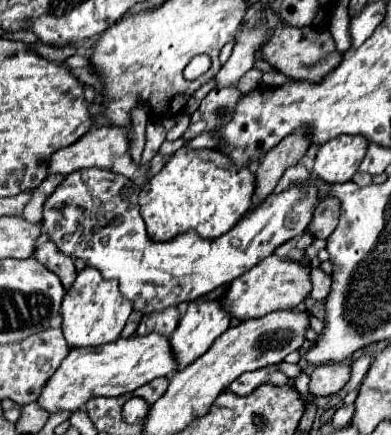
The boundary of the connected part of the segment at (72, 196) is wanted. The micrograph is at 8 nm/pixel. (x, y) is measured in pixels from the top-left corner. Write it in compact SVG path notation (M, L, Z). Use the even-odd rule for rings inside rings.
M82 169L68 175L64 183L46 199L42 227L48 233L50 241L54 241L62 253L74 259L84 259L88 265L100 269L106 279L118 279L122 295L134 303L134 311L142 311L144 315L204 297L210 291L218 289L218 285L230 285L236 277L272 255L276 247L296 235L302 235L304 229L310 225L316 203L320 201L318 187L290 185L282 193L270 193L262 205L248 211L248 215L244 215L228 233L216 239L202 239L194 235L194 231L186 231L166 243L156 243L146 235L144 219L138 213L138 195L140 187L124 175L116 175L106 169Z

